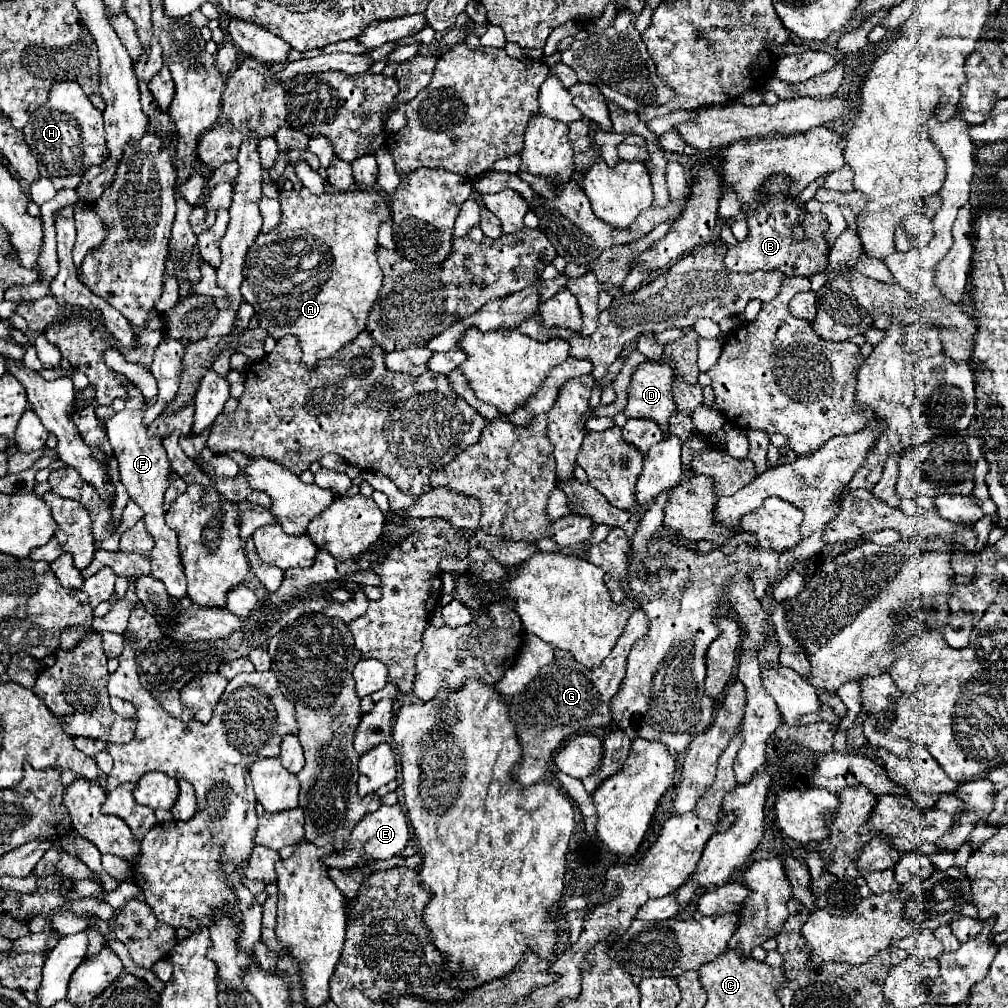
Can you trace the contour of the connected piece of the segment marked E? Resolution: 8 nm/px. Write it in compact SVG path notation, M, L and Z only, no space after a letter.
M382 804L376 812L372 814L366 814L358 826L354 828L348 844L346 844L346 850L342 854L330 854L326 856L326 864L330 868L350 868L354 864L360 864L364 860L378 860L378 858L392 858L396 854L400 854L408 842L410 842L412 834L410 834L410 822L406 818L406 814L400 810L398 804L394 806L386 806Z

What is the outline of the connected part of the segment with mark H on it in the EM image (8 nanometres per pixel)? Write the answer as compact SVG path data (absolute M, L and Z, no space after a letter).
M70 80L54 82L48 102L30 116L24 138L38 160L40 176L50 178L56 190L78 188L82 172L104 162L106 134L102 128L102 112L96 110L82 88Z

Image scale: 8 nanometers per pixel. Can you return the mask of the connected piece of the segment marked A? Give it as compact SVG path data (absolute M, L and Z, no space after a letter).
M296 188L290 190L290 196L286 194L286 190L280 190L280 204L282 204L282 222L268 234L260 234L258 240L254 240L254 244L250 246L250 252L246 256L246 264L244 264L244 282L242 282L242 296L248 304L254 306L258 318L260 318L260 326L262 328L270 328L270 336L272 338L282 338L282 334L294 334L300 340L302 346L302 364L308 366L316 366L316 362L334 356L334 352L338 352L340 348L344 348L348 342L352 342L364 328L366 328L366 320L368 314L372 310L372 306L376 304L380 290L382 290L382 270L378 266L378 230L380 224L390 220L392 212L390 206L386 202L386 194L382 190L374 190L374 188L364 188L364 190L354 190L354 192L324 192L320 196L316 194L300 194Z

